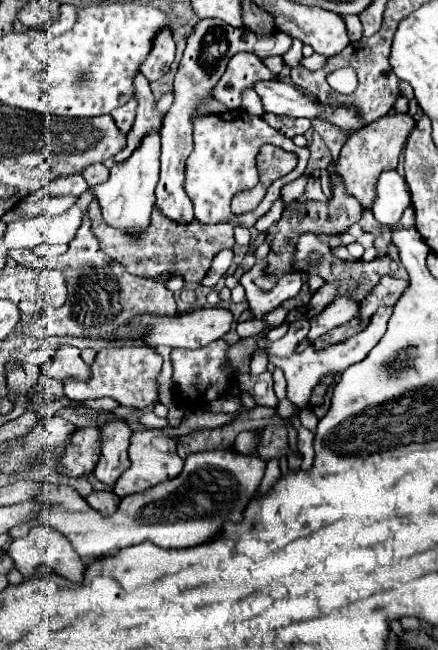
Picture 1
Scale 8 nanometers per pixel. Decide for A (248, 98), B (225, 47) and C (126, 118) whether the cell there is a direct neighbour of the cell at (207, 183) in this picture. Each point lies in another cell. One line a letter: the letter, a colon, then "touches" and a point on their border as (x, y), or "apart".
A: touches (250, 112)
B: touches (184, 167)
C: apart

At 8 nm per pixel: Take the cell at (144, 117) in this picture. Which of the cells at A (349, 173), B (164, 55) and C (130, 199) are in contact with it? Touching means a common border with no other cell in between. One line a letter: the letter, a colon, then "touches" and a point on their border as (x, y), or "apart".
A: apart
B: touches (144, 76)
C: touches (138, 146)

